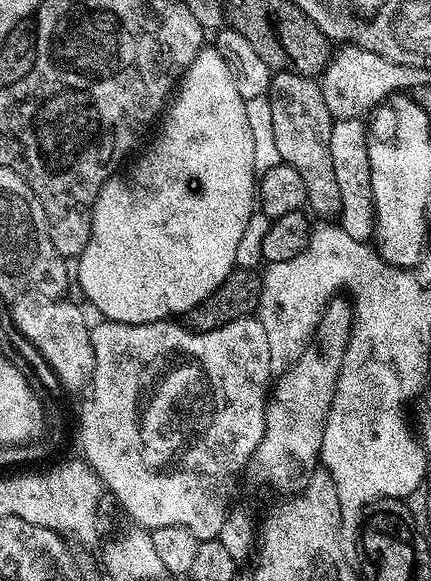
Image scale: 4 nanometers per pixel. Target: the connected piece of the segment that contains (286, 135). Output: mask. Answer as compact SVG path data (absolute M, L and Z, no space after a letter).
M279 70L272 75L267 97L275 128L275 148L279 148L282 163L299 172L303 188L307 188L308 209L317 213L318 219L336 219L341 213L341 197L335 167L331 165L331 128L335 119L327 108L327 100L323 100L320 81L308 74Z

